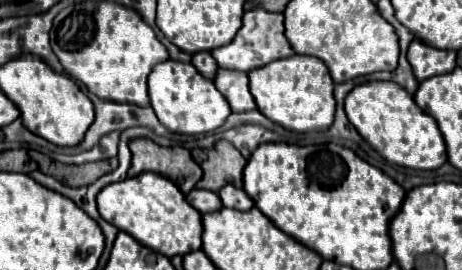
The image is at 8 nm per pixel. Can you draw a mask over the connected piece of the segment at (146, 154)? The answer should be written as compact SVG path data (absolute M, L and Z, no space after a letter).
M133 139L129 149L133 153L129 177L135 177L145 171L161 173L171 181L191 177L191 189L193 189L203 175L201 167L193 161L191 153L185 147L161 147L151 139Z

